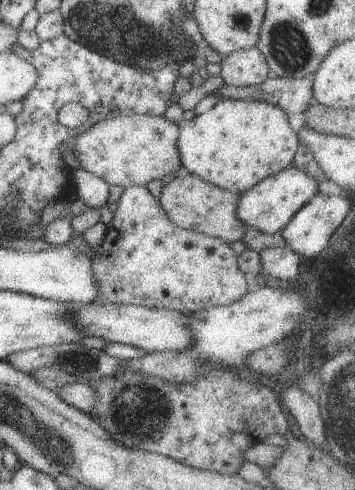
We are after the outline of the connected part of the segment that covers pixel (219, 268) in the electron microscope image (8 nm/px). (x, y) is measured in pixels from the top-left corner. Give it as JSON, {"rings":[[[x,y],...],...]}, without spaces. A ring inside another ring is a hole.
{"rings":[[[146,186],[127,187],[118,204],[114,217],[107,225],[107,238],[102,244],[91,246],[82,235],[76,236],[72,241],[78,251],[90,256],[92,273],[100,281],[95,302],[100,305],[117,303],[157,307],[187,314],[217,305],[231,304],[249,292],[249,282],[238,265],[239,255],[231,248],[230,243],[175,226],[168,219],[160,200]]]}

